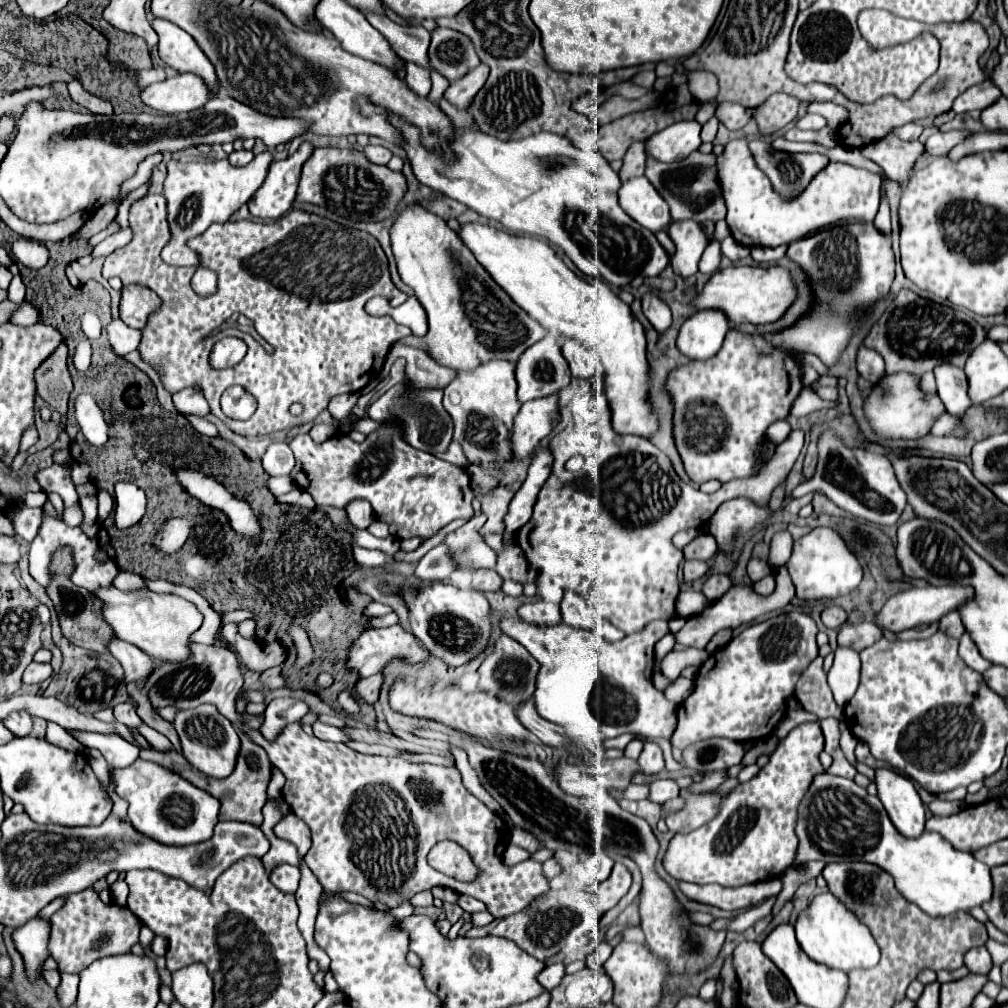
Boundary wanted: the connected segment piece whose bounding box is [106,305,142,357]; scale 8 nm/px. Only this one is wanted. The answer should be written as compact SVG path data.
M114 305L114 315L112 315L112 321L108 325L108 339L110 339L110 345L114 349L116 355L124 357L128 355L130 351L136 351L138 345L140 345L142 333L141 330L132 329L128 327L120 317L118 317L118 311L116 311L116 305Z

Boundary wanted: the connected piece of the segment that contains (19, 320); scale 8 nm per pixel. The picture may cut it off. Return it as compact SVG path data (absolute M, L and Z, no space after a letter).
M24 299L24 301L18 303L16 311L12 311L10 323L14 323L14 325L24 325L24 327L36 325L36 323L40 323L40 313L36 313L36 307L34 307L34 305L28 305L28 301Z

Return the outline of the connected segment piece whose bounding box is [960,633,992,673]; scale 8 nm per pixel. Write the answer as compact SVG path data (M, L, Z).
M964 633L964 635L960 637L960 657L964 659L964 663L966 663L968 667L972 667L972 669L978 671L978 673L984 673L988 667L992 667L992 663L986 661L986 659L980 655L980 651L976 649L976 643L972 641L972 637L970 637L968 633Z

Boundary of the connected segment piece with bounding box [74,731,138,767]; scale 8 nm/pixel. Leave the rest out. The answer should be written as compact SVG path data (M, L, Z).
M76 731L74 737L84 747L94 747L102 753L102 757L108 761L110 767L128 767L138 757L138 747L130 741L124 741L124 737L116 737L112 733L80 733Z

